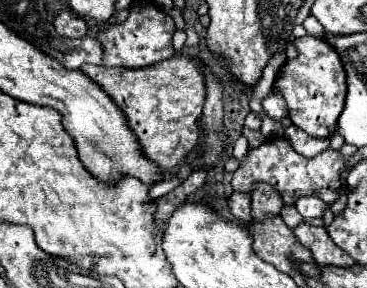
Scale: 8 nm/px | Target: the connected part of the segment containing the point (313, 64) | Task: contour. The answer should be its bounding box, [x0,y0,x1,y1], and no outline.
[273,35,345,137]

